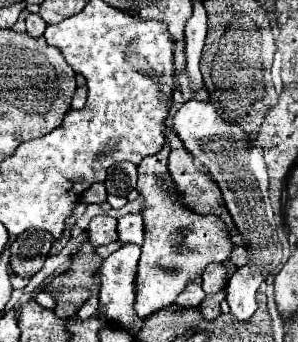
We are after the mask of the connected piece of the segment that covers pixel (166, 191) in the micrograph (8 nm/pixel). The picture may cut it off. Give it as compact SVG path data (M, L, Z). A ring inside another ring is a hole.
M166 141L162 151L158 151L158 155L150 155L142 159L142 163L138 165L136 191L144 199L144 209L142 209L144 243L138 261L138 271L134 277L134 291L136 291L134 309L140 319L146 319L152 313L170 307L190 281L202 277L202 271L210 263L226 261L230 257L230 251L234 249L224 219L212 213L210 215L194 213L180 201L178 187L168 171L168 153L170 145ZM182 231L186 231L184 241L180 245L172 245L174 235Z

